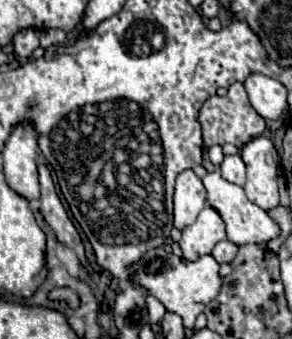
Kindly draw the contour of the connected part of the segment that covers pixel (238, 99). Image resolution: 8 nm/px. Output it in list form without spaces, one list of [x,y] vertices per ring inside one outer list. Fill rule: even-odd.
[[[240,82],[232,84],[224,98],[212,96],[212,98],[208,98],[208,102],[204,102],[204,106],[200,110],[200,124],[202,124],[202,134],[204,134],[206,148],[210,148],[212,144],[222,146],[226,142],[242,148],[244,142],[248,142],[254,136],[264,134],[264,128],[266,128],[264,118],[252,108],[252,104],[248,100],[248,94],[246,94],[246,90]]]

